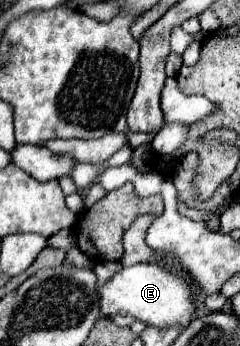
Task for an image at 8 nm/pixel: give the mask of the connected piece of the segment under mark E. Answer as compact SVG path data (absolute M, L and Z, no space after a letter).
M133 264L115 272L105 284L97 286L99 292L99 308L103 316L125 316L131 314L137 320L149 326L189 326L193 320L193 298L191 288L179 276L169 270L159 268L157 264Z

